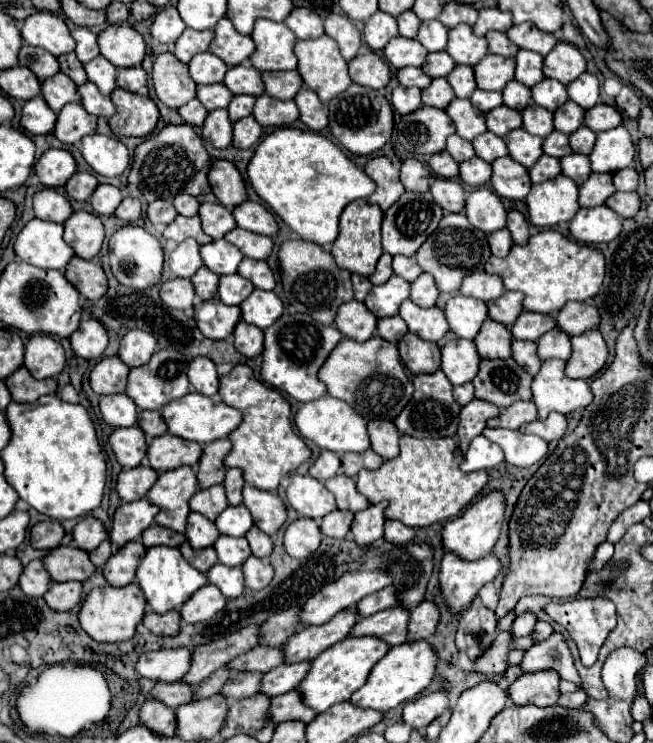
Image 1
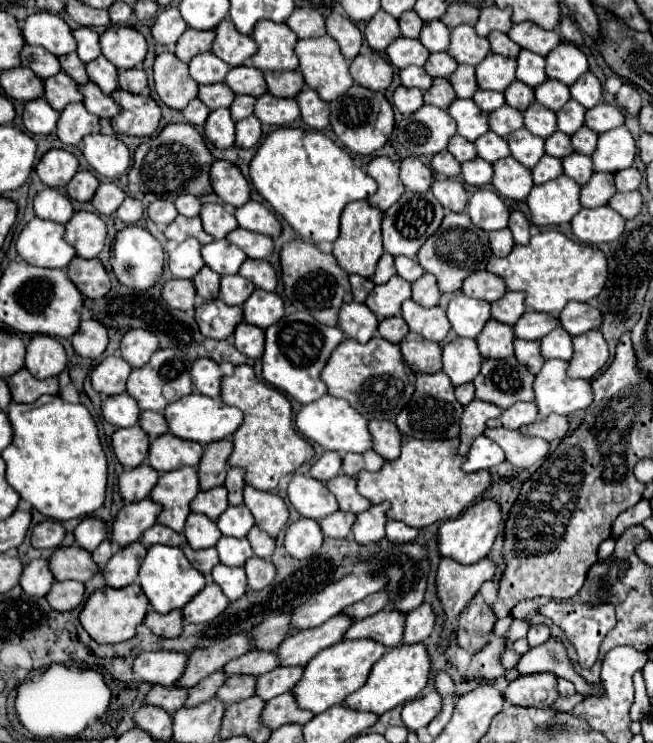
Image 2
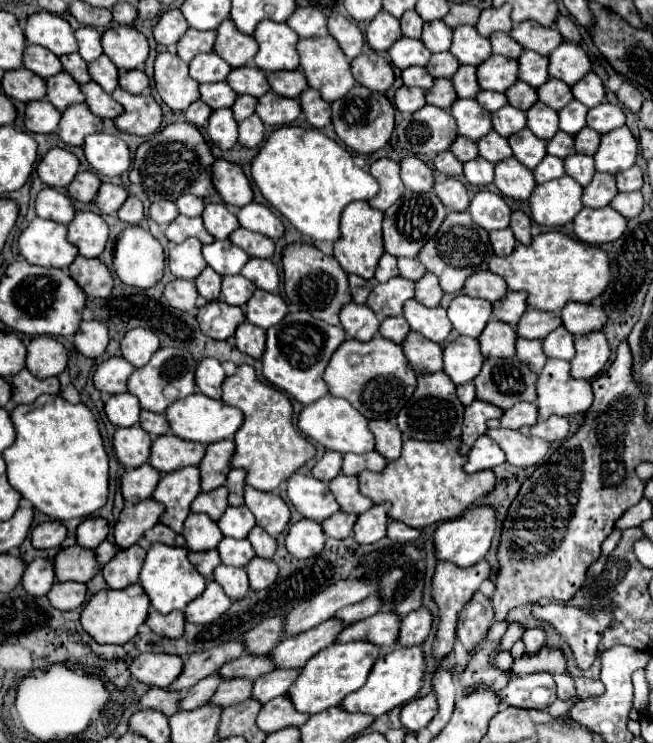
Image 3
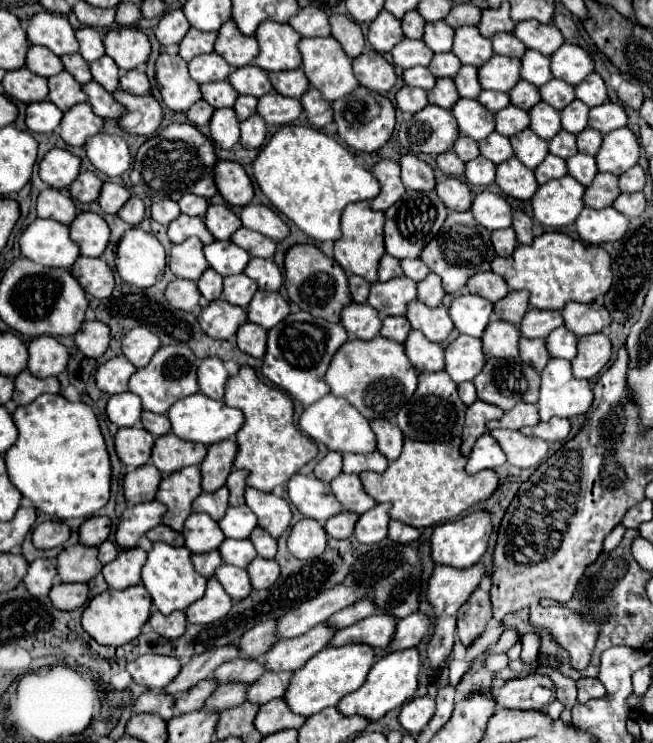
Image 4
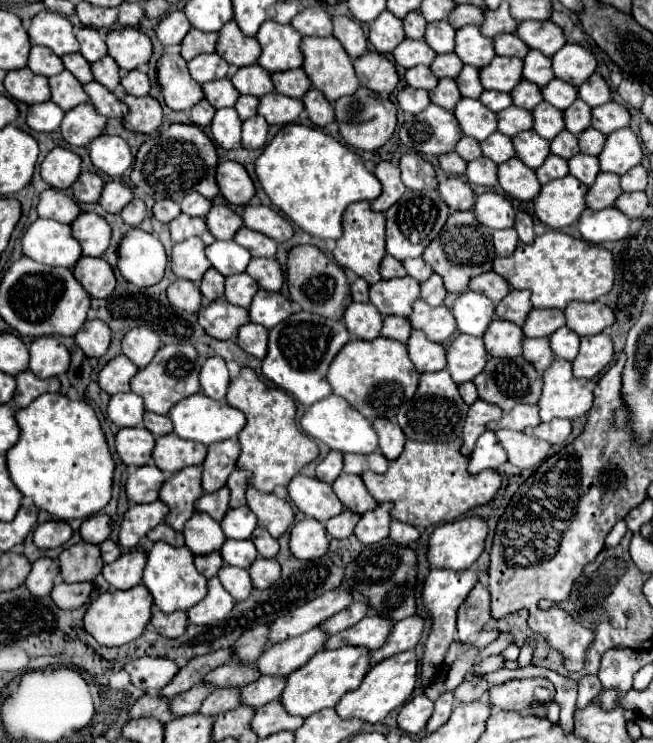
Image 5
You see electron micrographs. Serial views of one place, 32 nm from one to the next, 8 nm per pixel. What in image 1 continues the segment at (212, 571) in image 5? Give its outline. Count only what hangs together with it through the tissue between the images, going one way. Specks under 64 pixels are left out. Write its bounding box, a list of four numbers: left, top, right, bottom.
[180,542,218,574]

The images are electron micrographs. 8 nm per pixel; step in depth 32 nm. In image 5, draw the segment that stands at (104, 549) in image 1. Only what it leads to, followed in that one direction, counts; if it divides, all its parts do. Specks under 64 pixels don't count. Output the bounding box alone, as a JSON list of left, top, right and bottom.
[100,540,122,564]

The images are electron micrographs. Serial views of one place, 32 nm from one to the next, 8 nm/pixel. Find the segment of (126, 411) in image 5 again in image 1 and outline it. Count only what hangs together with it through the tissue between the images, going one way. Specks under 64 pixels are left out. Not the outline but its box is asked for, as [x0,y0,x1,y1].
[100,394,138,428]

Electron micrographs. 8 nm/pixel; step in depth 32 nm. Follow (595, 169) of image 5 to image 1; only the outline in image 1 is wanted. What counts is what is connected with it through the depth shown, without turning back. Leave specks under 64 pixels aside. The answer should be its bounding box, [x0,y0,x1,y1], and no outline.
[560,154,592,186]

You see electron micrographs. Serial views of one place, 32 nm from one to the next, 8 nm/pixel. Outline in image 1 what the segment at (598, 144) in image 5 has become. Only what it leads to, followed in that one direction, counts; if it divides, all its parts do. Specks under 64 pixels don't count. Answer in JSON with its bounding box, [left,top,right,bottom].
[570,126,596,154]

